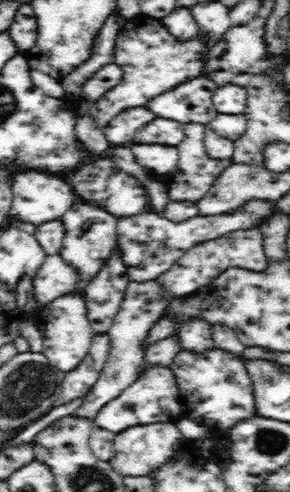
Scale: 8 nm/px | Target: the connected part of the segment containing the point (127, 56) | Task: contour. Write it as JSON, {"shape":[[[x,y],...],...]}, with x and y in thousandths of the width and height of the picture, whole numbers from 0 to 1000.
{"shape":[[[483,35],[441,43],[462,47],[421,55],[393,96],[393,128],[421,138],[421,165],[379,185],[366,185],[352,201],[338,205],[283,201],[262,217],[259,234],[310,232],[331,244],[331,252],[352,260],[428,222],[497,217],[521,199],[593,185],[600,177],[707,148],[703,116],[717,116],[721,100],[717,91],[703,89],[710,81],[697,83],[697,75],[683,75],[683,69],[645,85],[621,85],[572,63],[572,53],[555,41],[531,35]]]}

